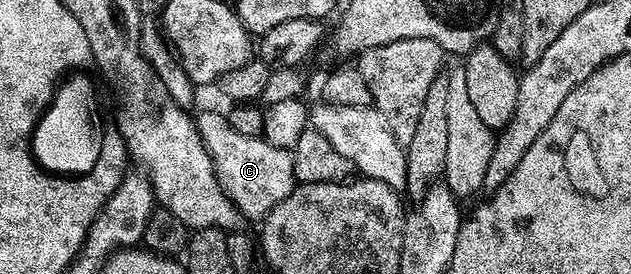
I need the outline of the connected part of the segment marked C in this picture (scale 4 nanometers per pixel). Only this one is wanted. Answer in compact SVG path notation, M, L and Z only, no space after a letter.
M204 111L198 115L200 136L210 153L220 186L245 220L263 220L274 207L298 186L292 152L287 147L275 147L263 137L246 137L230 125L227 114Z

